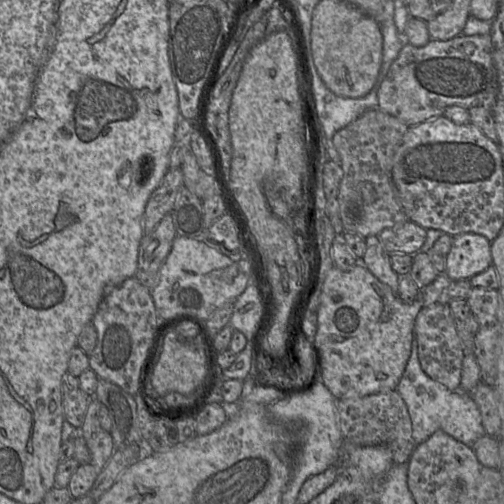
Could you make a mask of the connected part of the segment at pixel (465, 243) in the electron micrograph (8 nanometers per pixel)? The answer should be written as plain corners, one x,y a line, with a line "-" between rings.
462,233
453,238
444,274
452,281
469,280
492,264
491,242
480,234

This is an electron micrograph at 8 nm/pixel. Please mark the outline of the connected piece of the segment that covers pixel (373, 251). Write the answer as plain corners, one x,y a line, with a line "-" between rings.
378,236
366,238
366,251
360,261
375,277
387,284
395,295
398,295
400,275
393,270
391,255
383,249

